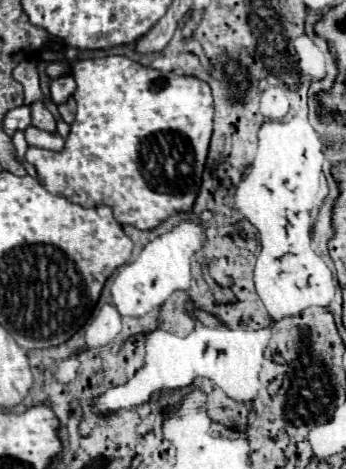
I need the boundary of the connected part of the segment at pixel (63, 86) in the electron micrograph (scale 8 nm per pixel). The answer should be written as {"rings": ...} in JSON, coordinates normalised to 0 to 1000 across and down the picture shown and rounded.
{"rings":[[[179,160],[145,177],[145,211],[162,224],[191,220],[214,203],[214,194],[220,194],[220,173],[208,168],[208,160]]]}

